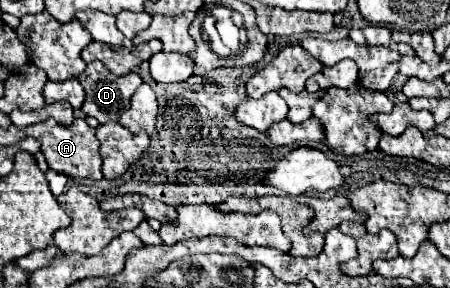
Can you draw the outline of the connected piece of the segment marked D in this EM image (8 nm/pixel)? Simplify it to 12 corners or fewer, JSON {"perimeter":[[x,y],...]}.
{"perimeter":[[100,61],[78,81],[86,91],[82,111],[98,123],[118,121],[142,83],[118,77]]}

